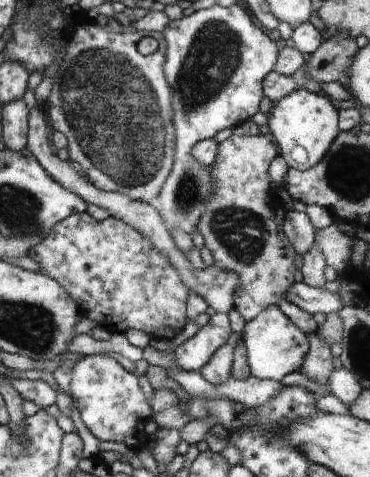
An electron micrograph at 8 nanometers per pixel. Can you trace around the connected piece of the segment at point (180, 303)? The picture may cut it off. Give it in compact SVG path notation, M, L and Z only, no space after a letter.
M85 212L84 214L74 214L64 222L60 222L56 227L56 230L48 236L46 241L43 241L39 246L36 246L34 250L29 254L37 263L41 266L41 272L44 275L51 275L54 279L57 279L66 289L73 295L74 301L78 304L78 309L81 311L82 317L88 317L103 326L103 333L111 334L125 333L129 329L140 329L144 333L148 333L151 338L167 339L171 340L172 337L176 337L184 325L186 325L186 295L188 295L188 287L186 287L185 280L182 279L180 272L174 268L174 265L166 259L166 255L162 255L154 243L148 236L144 235L142 239L142 233L136 228L130 227L124 220L116 219L115 216L110 216L106 220L98 220L96 217Z

